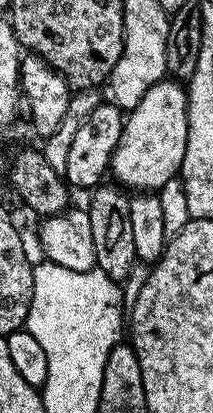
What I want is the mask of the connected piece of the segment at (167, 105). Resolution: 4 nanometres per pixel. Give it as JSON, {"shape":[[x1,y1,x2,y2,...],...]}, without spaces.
{"shape":[[162,80,150,87,138,107,127,114,122,139,112,156,111,176,116,176,115,180,128,191,159,191,180,172,186,155,187,134,188,95,185,86,177,80]]}

